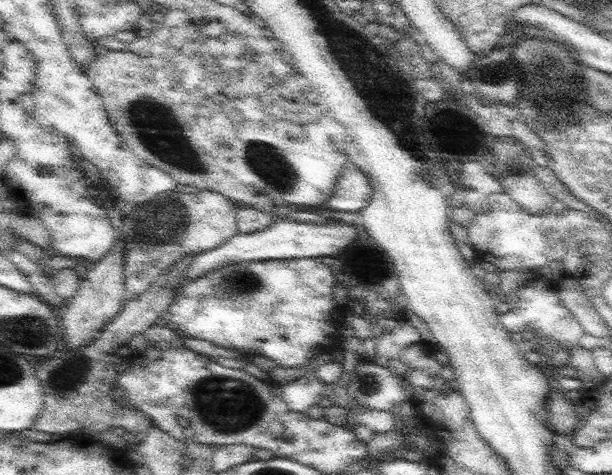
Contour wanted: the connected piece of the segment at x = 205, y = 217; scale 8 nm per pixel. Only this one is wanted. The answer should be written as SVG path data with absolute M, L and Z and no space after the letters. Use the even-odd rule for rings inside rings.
M204 189L190 194L175 190L162 193L137 206L118 228L119 238L125 242L124 304L148 290L160 275L188 254L198 256L213 251L238 234L238 209L239 205L227 196Z

